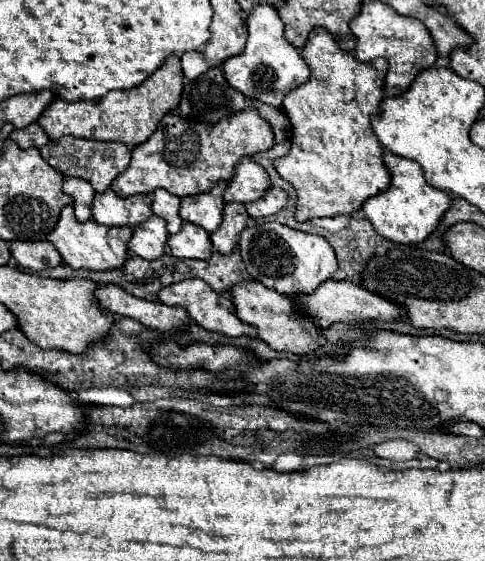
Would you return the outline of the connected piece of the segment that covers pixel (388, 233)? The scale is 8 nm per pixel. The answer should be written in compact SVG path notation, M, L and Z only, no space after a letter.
M389 150L383 152L383 160L391 172L391 186L385 192L369 198L363 204L363 212L383 238L397 244L419 244L437 230L453 200L447 192L437 190L425 182L421 166L417 162L395 156Z

